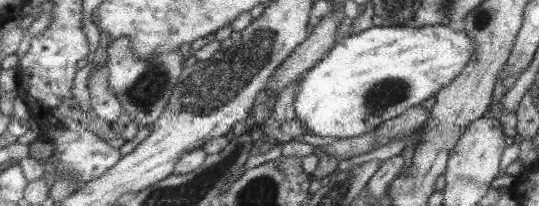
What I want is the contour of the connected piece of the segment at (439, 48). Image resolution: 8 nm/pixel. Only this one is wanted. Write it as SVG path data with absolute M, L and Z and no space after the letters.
M448 25L372 26L357 34L350 34L306 72L294 100L295 119L304 123L306 131L320 137L346 139L376 131L381 123L397 118L402 112L429 97L436 97L442 87L450 85L458 74L462 74L469 60L473 58L473 51L476 51L476 44L469 38L470 35L466 35L464 29L455 30Z

